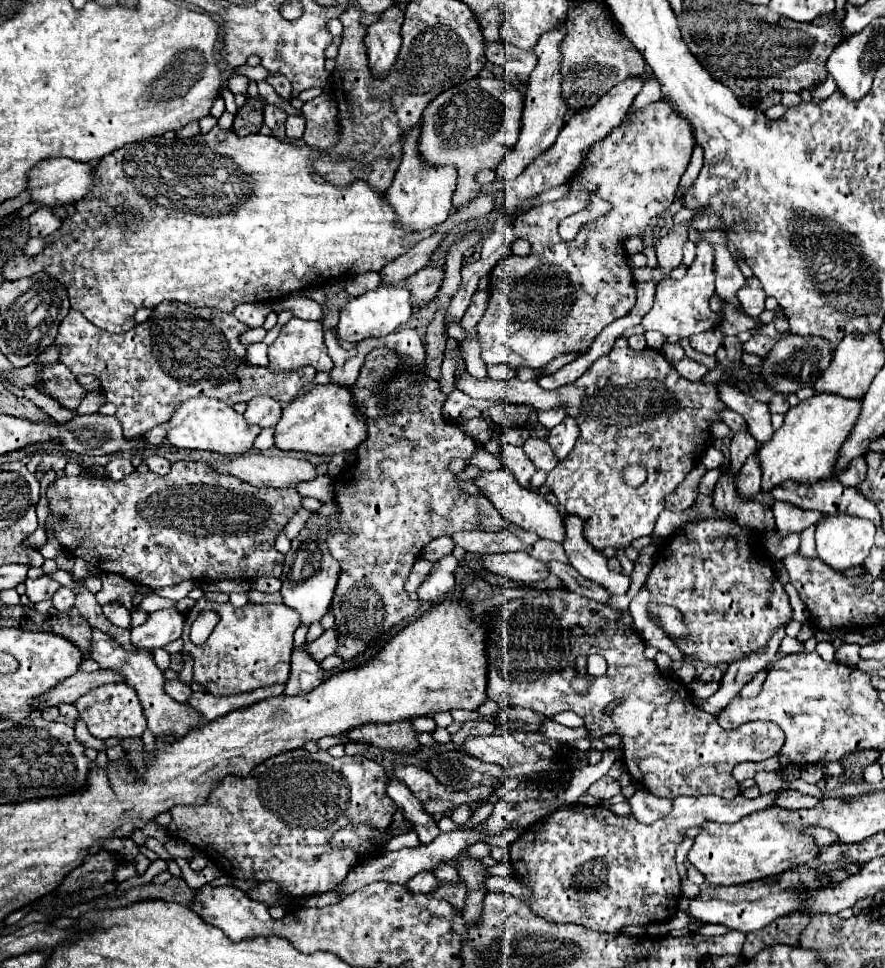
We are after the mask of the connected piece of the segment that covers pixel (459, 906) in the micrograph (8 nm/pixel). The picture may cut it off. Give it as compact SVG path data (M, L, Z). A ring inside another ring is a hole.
M441 881L439 887L429 895L435 899L445 899L449 905L453 905L453 909L457 913L463 913L465 905L467 905L467 885L463 881L459 881L459 883Z

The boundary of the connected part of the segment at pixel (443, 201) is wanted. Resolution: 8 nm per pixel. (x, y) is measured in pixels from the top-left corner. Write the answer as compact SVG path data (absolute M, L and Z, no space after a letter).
M421 123L411 127L403 135L403 157L401 165L395 173L395 179L389 187L387 201L397 213L397 221L405 229L423 231L433 225L443 223L451 213L451 197L457 187L457 169L453 165L429 165L425 159L421 159L419 153L419 139L421 139Z

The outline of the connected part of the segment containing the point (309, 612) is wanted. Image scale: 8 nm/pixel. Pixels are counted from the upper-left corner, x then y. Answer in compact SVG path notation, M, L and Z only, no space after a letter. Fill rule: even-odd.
M315 525L301 529L301 533L291 541L291 551L285 555L283 575L279 577L283 583L283 603L301 615L301 625L313 625L321 621L321 617L331 607L333 591L339 579L339 563L327 551L327 545L323 541L325 535L327 533Z

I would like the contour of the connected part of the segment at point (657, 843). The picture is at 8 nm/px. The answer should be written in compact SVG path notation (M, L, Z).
M779 791L759 795L757 799L749 799L745 795L737 795L733 799L715 795L679 797L675 799L673 811L651 825L643 825L635 821L635 817L619 817L603 805L579 805L579 809L559 811L537 821L531 829L525 829L509 845L511 877L529 889L531 895L525 901L527 907L551 923L575 923L609 935L617 935L629 925L651 925L653 915L673 915L679 909L681 881L675 867L675 847L683 841L681 831L685 827L699 827L707 819L717 823L735 823L753 811L773 807L777 795Z

